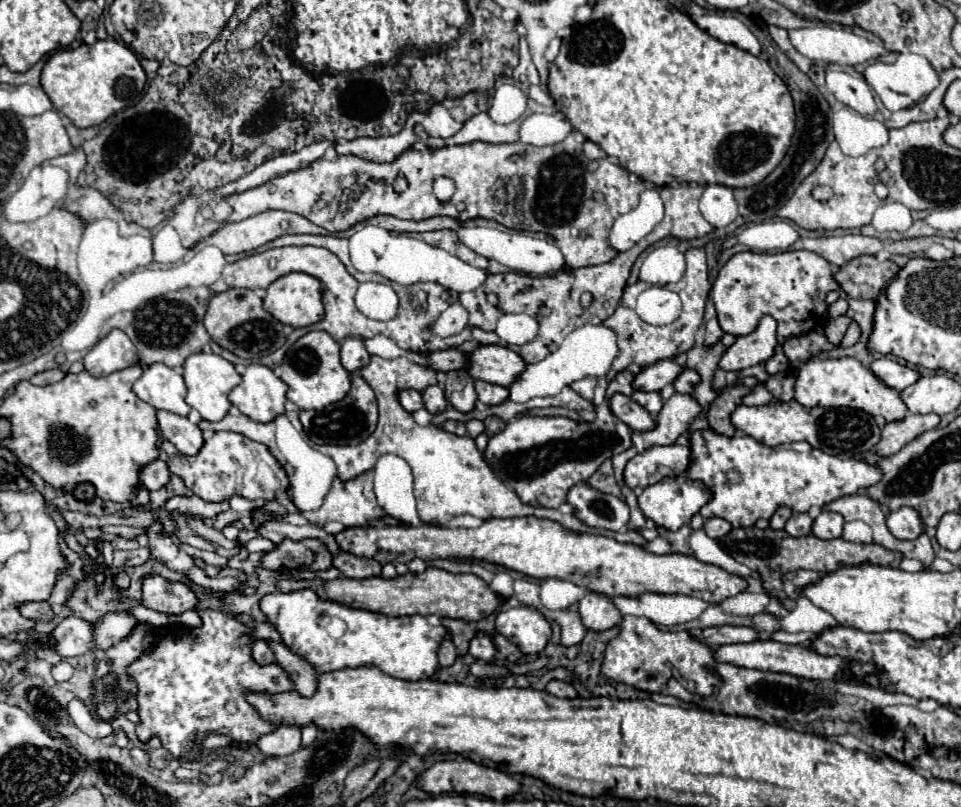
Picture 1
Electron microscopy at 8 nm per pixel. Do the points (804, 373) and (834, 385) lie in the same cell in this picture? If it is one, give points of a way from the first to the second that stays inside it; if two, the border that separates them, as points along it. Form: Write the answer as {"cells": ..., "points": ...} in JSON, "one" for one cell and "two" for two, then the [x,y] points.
{"cells":"one","points":[[819,374]]}

